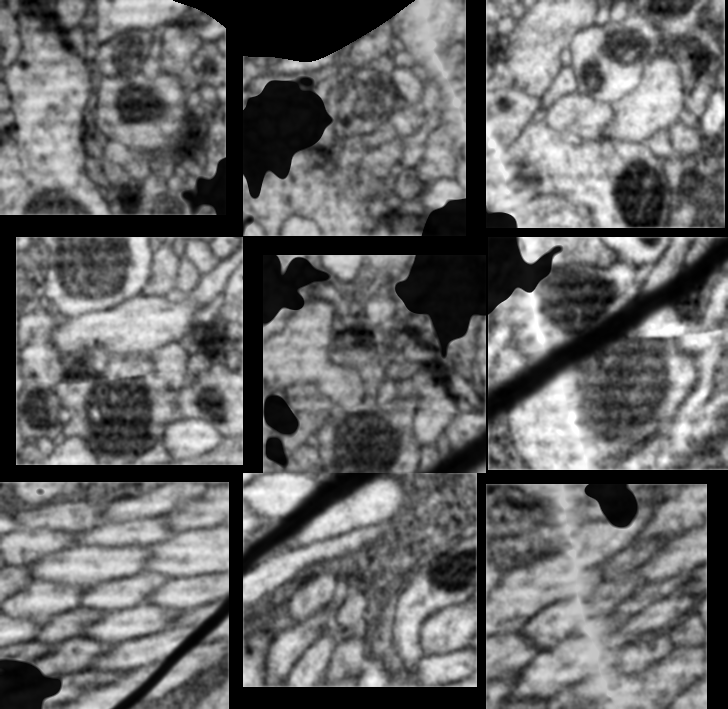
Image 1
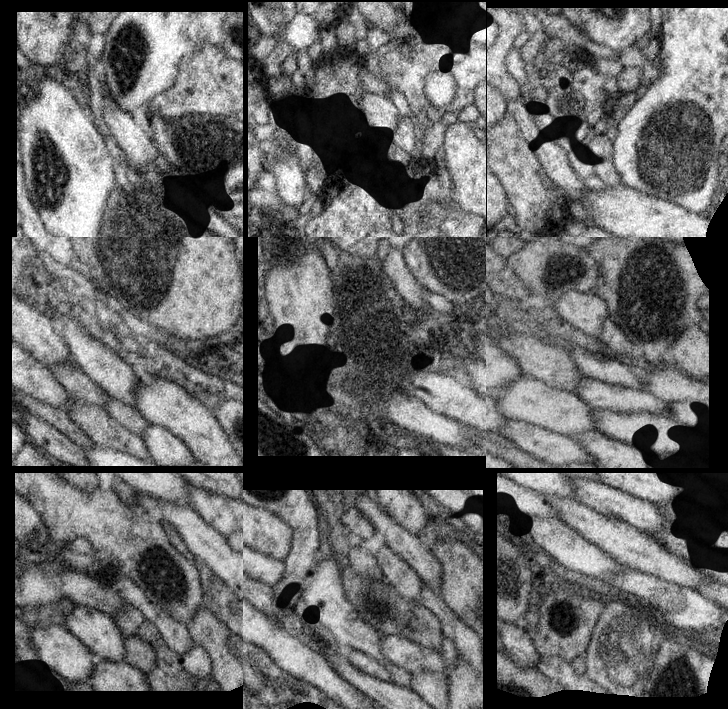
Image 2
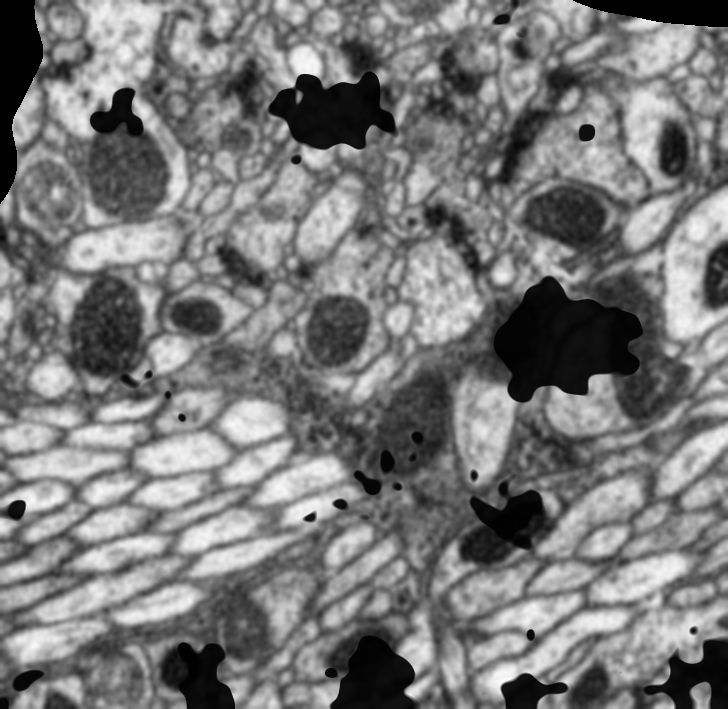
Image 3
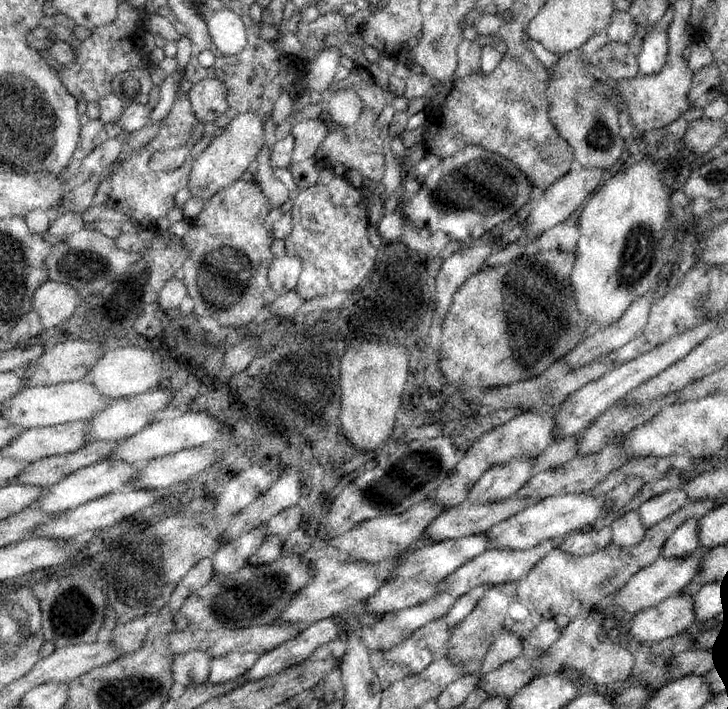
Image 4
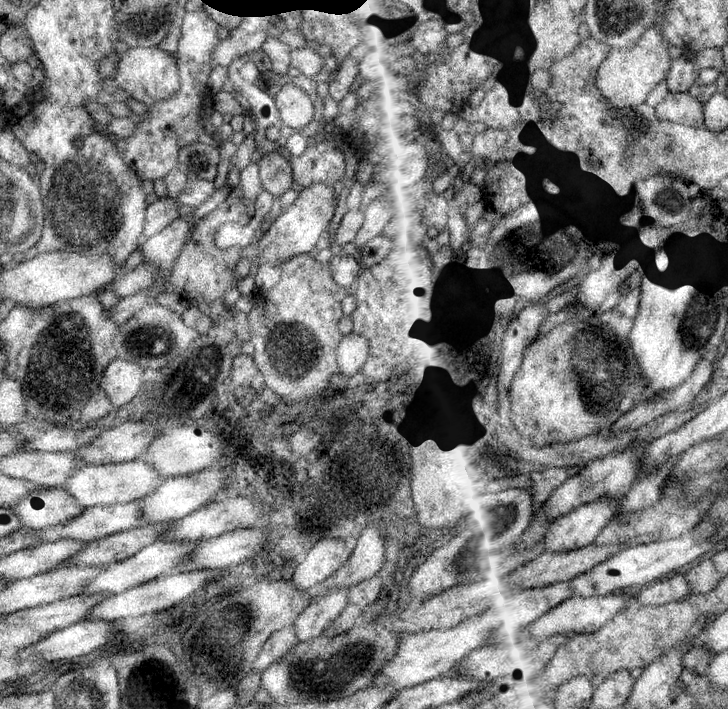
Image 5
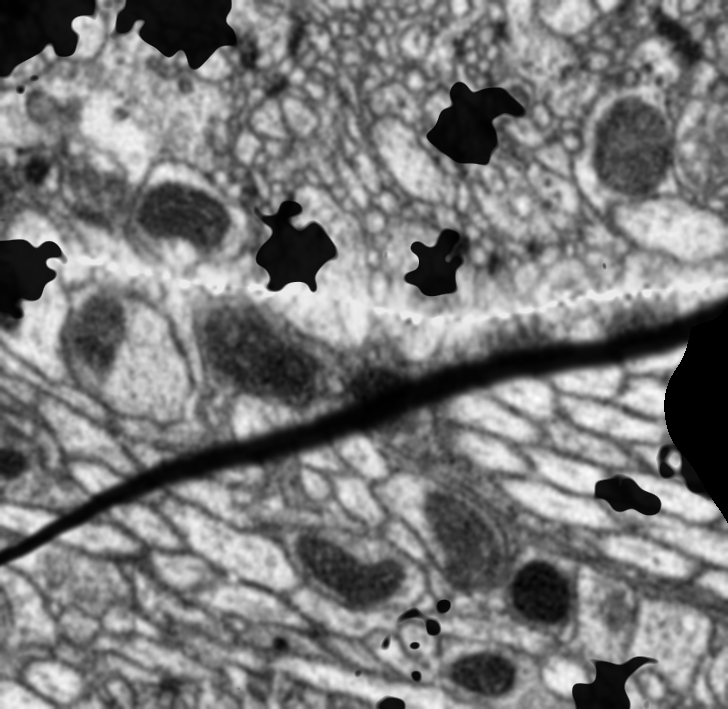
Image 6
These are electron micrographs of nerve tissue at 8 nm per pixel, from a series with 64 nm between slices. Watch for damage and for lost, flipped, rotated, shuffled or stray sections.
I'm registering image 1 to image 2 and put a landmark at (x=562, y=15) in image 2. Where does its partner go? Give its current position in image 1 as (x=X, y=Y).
(x=184, y=119)

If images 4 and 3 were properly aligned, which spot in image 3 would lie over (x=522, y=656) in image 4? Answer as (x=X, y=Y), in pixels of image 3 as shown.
(x=633, y=705)

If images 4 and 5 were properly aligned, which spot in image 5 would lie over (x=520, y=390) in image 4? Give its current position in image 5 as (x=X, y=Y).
(x=589, y=444)

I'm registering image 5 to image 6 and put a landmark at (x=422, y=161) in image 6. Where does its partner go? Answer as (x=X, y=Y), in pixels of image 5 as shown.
(x=292, y=219)

